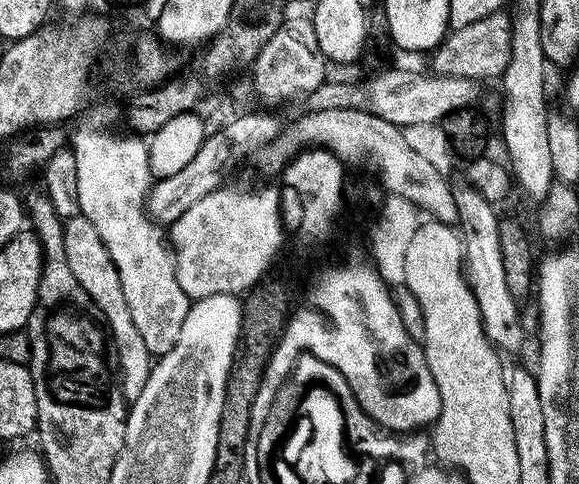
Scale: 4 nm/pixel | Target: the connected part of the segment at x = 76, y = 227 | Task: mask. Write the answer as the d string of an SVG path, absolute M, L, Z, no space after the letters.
M83 215L64 221L64 242L64 258L66 263L70 263L70 271L74 271L78 283L82 283L82 291L86 291L88 300L104 316L104 324L114 346L114 360L118 366L118 380L124 392L124 400L134 402L146 388L146 379L150 379L152 374L154 358L146 347L134 319L130 319L130 307L126 303L126 295L122 295L118 267L114 267L114 259L110 259L110 251L106 251L106 243L102 243L102 235L98 235L94 223L90 223L90 219Z

